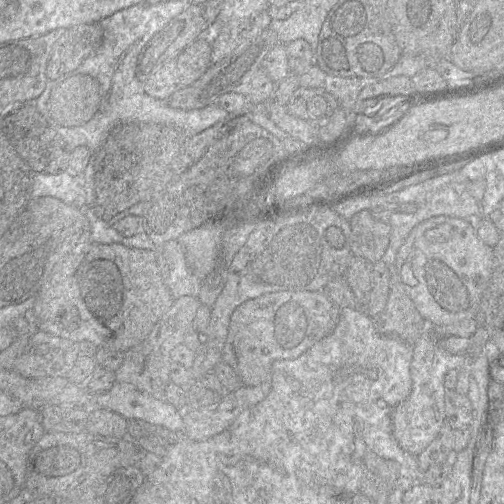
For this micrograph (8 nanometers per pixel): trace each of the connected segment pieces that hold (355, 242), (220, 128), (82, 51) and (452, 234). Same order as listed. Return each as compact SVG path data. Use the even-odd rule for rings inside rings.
M370 210L358 212L349 221L352 254L363 257L373 264L380 261L390 243L390 224L377 221Z
M247 99L247 106L244 107L242 110L240 110L239 112L229 113L228 118L226 120L215 124L214 126L206 129L205 131L197 135L186 138L184 142L184 150L185 153L191 159L192 164L199 161L215 142L221 140L224 136L226 136L226 134L229 133L232 130L232 128L237 124L240 118L250 119L251 106L252 104L248 104L248 99Z
M99 22L84 23L64 30L52 47L46 76L55 80L72 72L102 44L103 29Z
M436 216L419 223L397 253L395 267L408 297L419 314L433 327L452 325L477 314L483 292L494 271L493 249L477 235L474 221ZM406 261L413 264L418 283L411 287L401 277Z

